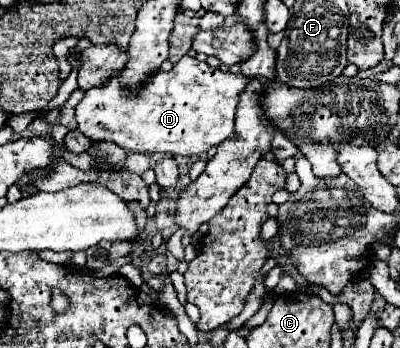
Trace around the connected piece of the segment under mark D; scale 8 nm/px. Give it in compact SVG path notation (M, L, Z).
M191 56L181 58L173 66L171 72L155 72L147 86L137 94L123 90L117 76L107 82L103 88L91 88L85 92L85 98L75 108L78 130L93 142L112 141L121 148L129 148L133 152L149 152L149 154L171 154L171 156L197 156L209 152L209 148L219 146L227 138L235 138L235 110L239 104L239 94L245 90L249 78L243 74L227 74L219 68L207 66L207 62L199 62Z

